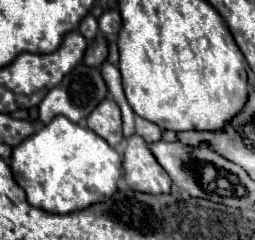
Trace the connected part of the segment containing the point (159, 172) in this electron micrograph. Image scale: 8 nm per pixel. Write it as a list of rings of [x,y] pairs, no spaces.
[[[132,135],[124,143],[122,157],[122,175],[134,191],[160,195],[170,193],[170,177],[160,167],[148,143],[140,135]]]

